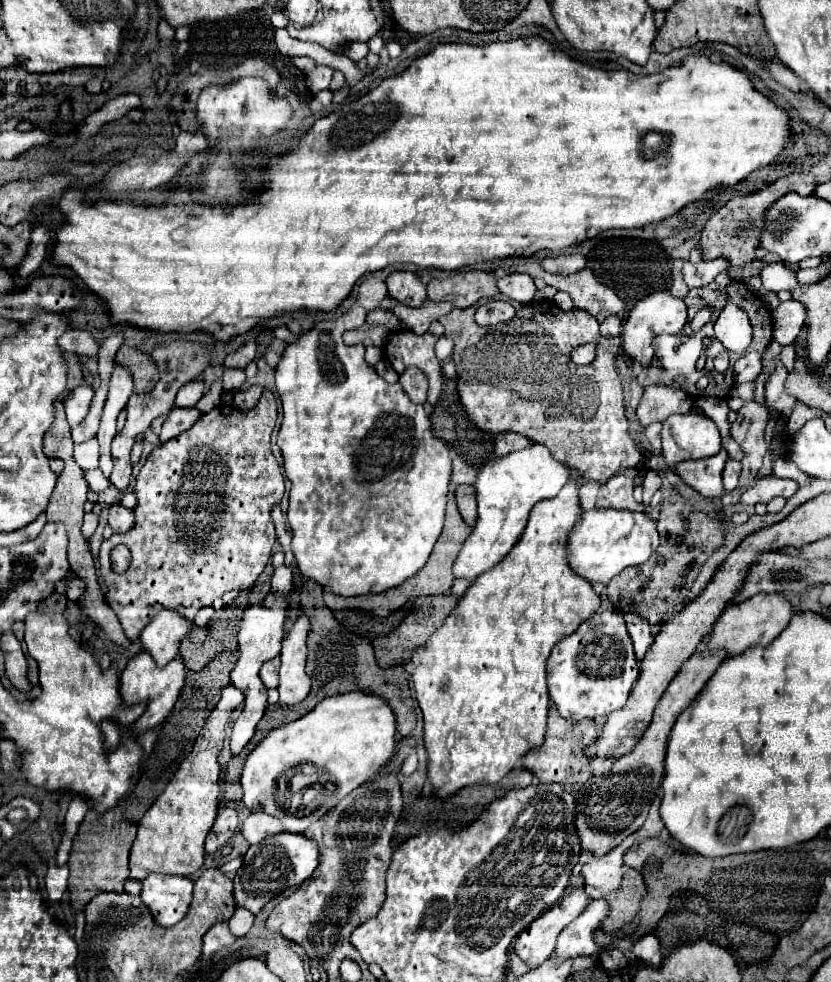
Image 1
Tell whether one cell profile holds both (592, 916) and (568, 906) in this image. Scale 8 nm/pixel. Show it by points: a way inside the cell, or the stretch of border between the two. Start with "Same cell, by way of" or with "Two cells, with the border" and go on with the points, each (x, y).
Two cells, with the border (552, 957), (560, 932), (584, 911), (584, 908), (586, 908), (590, 901)

